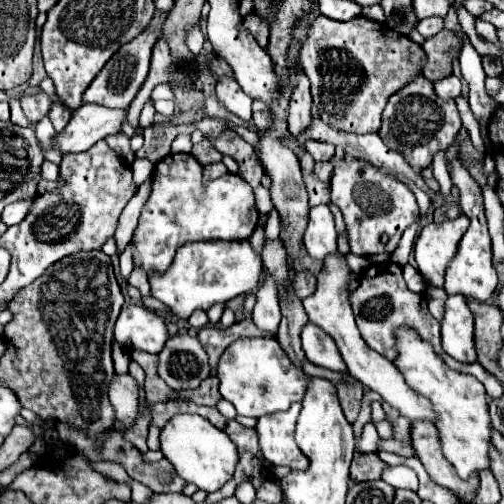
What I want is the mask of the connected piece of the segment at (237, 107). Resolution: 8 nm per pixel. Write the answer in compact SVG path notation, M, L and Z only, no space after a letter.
M223 77L217 83L217 99L239 119L251 121L251 103L253 103L253 99L247 97L247 93L243 93L243 89L239 89L239 83L235 79Z

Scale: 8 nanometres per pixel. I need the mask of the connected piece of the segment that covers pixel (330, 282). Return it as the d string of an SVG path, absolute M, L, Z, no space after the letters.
M337 251L335 257L327 257L327 261L323 261L321 273L317 275L317 289L315 289L315 293L311 297L303 299L303 307L305 307L305 311L309 315L309 321L319 325L323 331L327 331L333 337L333 341L337 343L337 349L339 349L339 353L341 353L341 357L343 357L343 361L347 365L349 375L353 375L357 381L361 381L367 389L377 391L385 403L389 403L391 407L401 411L403 417L393 421L395 439L411 441L411 421L407 421L407 417L411 417L413 421L417 421L417 419L435 421L431 401L417 395L405 383L399 369L395 369L395 365L391 361L387 361L383 355L379 355L371 347L367 347L365 341L361 339L361 335L357 331L357 325L355 325L351 305L349 305L349 275L351 275L351 269L349 269L349 265L345 261L345 255L341 255Z

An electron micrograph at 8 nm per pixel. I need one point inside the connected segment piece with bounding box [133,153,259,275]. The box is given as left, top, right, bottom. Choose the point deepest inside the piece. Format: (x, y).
(180, 209)

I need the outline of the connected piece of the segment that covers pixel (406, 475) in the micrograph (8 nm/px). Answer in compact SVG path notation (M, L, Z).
M389 467L385 469L383 473L383 481L387 481L389 485L397 487L397 489L411 489L411 491L417 491L419 487L419 481L417 481L417 475L413 469L409 467Z

